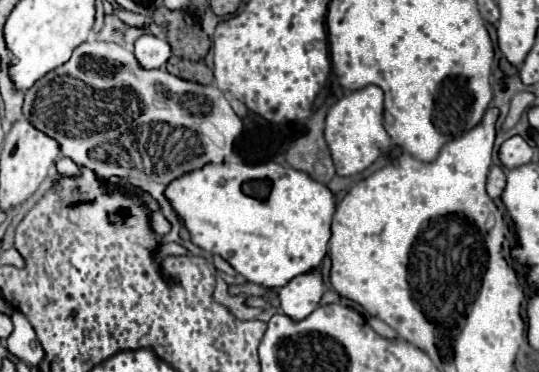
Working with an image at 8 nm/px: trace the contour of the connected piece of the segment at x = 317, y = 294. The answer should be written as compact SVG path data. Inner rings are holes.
M310 271L310 275L298 275L286 287L280 289L280 309L292 321L306 319L318 305L324 293L324 283L320 271Z

